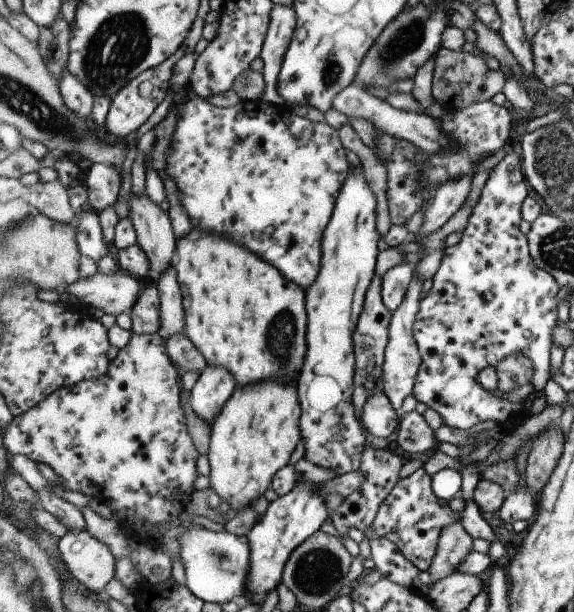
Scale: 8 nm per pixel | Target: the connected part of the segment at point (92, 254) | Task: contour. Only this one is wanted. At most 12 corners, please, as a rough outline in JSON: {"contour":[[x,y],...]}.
{"contour":[[81,213],[78,243],[82,256],[101,262],[115,249],[106,243],[98,213]]}

